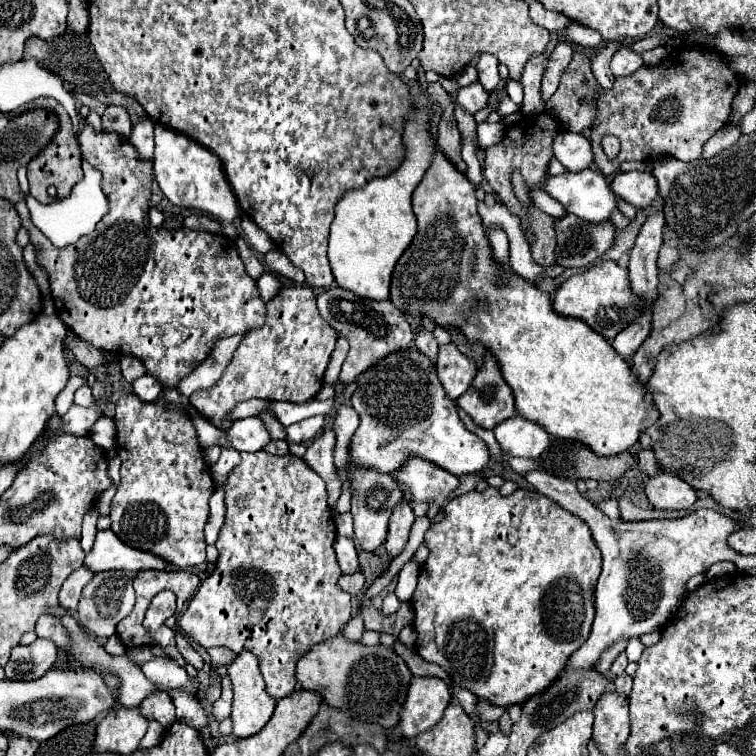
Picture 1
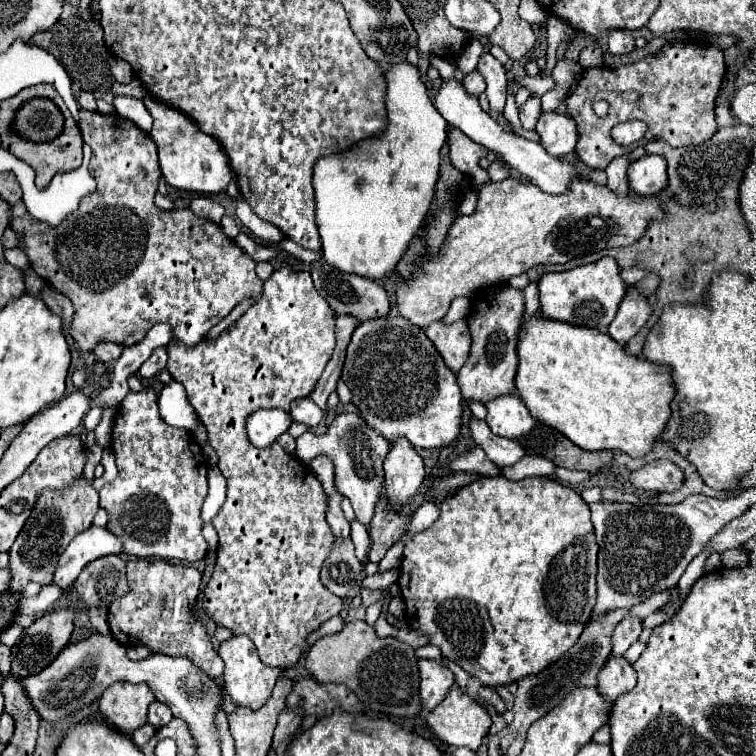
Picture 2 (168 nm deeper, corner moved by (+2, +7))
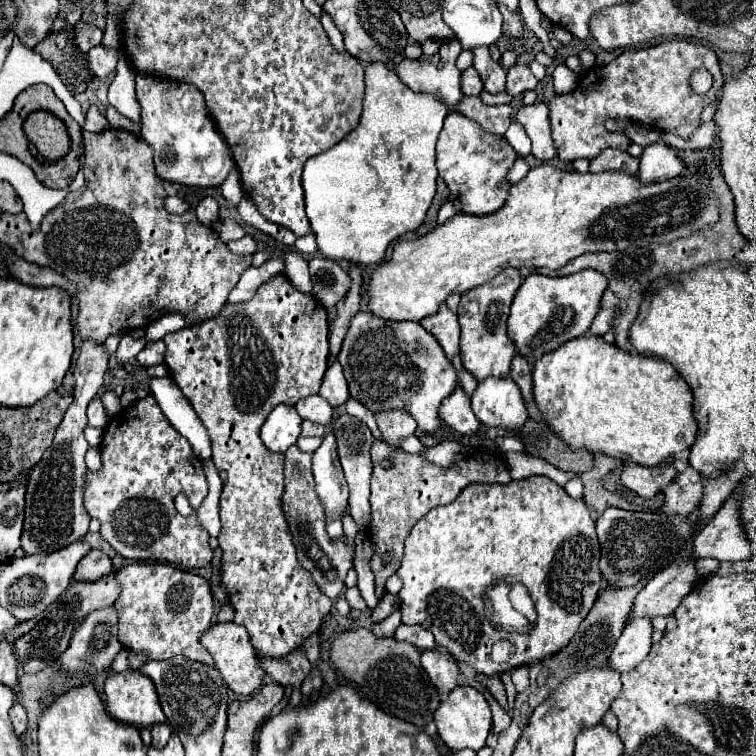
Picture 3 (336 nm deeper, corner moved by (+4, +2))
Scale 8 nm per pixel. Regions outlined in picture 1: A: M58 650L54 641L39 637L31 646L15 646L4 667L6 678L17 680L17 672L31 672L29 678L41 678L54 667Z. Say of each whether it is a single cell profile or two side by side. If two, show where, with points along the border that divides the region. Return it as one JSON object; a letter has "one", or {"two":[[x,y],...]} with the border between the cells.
{"A":"one"}

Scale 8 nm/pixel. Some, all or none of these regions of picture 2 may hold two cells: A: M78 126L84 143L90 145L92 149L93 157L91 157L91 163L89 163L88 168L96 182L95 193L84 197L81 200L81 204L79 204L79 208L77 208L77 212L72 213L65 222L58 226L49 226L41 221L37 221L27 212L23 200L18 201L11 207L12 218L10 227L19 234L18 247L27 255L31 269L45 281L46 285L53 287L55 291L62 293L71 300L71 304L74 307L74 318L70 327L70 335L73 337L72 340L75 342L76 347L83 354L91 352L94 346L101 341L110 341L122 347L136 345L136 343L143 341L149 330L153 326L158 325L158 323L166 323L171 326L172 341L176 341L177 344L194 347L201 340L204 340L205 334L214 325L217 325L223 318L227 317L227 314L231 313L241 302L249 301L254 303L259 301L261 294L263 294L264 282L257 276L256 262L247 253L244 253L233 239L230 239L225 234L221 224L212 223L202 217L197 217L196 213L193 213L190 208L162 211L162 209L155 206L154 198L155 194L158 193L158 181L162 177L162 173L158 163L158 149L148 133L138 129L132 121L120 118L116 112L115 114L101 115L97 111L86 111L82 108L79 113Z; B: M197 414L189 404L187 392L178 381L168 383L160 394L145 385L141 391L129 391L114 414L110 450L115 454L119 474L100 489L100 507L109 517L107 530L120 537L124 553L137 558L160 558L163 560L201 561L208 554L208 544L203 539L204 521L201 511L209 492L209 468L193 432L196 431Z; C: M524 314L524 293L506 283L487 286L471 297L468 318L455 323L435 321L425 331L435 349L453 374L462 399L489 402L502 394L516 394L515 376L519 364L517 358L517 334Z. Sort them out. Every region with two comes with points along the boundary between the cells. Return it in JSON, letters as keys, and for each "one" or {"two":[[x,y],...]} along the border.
{"A":"one","B":{"two":[[158,394],[158,411],[164,422],[186,428],[192,433]]},"C":{"two":[[467,319],[467,328],[471,341],[470,351],[459,371],[455,373]]}}

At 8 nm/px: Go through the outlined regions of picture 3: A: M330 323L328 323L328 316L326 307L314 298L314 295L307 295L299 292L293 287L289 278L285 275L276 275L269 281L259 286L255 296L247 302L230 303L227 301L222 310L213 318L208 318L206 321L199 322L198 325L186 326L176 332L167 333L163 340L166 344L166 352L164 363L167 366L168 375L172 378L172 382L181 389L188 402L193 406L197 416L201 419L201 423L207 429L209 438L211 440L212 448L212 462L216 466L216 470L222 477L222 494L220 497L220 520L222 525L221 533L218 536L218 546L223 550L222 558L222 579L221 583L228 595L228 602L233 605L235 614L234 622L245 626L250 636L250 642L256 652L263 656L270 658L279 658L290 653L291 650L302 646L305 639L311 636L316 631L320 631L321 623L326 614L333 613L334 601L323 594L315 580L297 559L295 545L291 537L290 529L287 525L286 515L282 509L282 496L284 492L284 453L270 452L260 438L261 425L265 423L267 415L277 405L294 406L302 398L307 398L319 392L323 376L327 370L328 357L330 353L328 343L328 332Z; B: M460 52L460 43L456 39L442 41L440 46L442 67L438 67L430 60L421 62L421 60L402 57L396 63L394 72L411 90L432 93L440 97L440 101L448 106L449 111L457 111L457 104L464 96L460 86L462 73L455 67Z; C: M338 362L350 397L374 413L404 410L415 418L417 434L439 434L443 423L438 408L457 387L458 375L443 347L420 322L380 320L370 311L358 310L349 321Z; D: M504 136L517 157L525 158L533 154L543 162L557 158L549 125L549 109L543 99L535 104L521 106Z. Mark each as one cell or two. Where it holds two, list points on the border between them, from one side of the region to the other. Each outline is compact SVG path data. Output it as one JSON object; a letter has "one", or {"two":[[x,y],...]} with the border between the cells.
{"A":"one","B":"one","C":"one","D":{"two":[[514,122],[522,128],[529,139],[531,153]]}}

